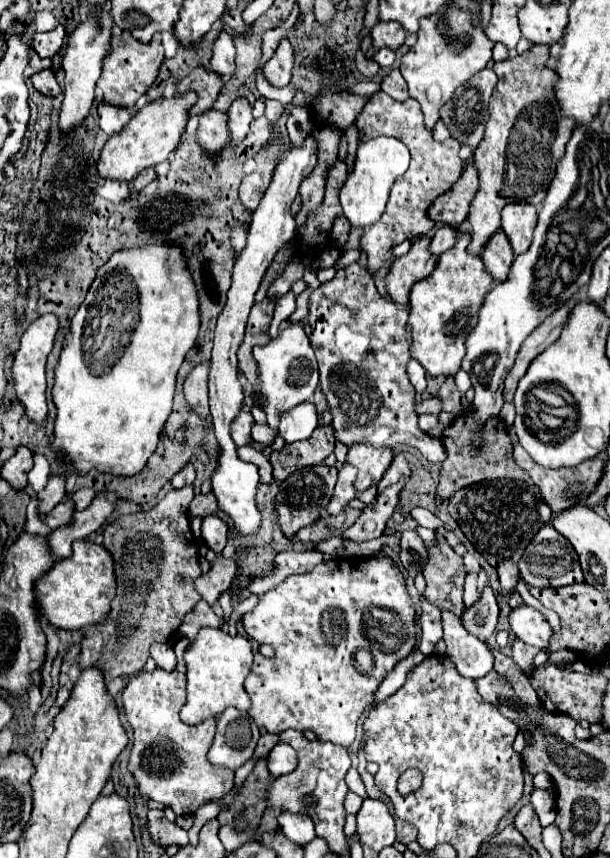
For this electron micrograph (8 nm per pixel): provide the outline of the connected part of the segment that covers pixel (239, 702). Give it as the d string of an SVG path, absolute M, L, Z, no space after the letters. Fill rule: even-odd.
M203 627L195 641L185 651L187 663L187 703L181 709L181 721L195 725L201 719L217 717L229 705L239 711L247 711L251 705L249 695L243 689L243 681L253 665L253 649L247 637L231 637L225 629Z

